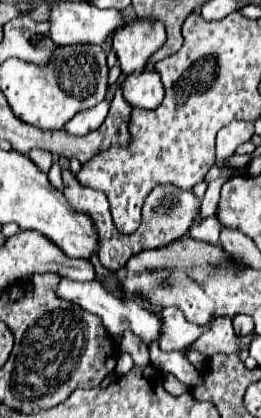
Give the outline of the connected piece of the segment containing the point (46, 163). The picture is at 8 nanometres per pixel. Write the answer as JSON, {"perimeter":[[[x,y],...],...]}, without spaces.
{"perimeter":[[[31,150],[29,158],[33,160],[33,164],[41,170],[41,172],[49,172],[51,164],[53,164],[53,156],[47,154],[47,150]]]}

